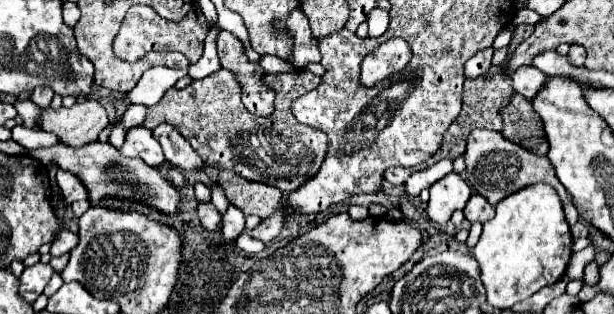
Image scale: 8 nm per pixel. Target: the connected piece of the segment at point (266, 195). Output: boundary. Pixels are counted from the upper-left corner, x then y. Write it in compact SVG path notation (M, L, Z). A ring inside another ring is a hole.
M221 171L217 181L225 189L231 205L239 207L245 215L257 215L261 219L273 215L275 207L279 207L279 201L283 197L277 187L247 181L233 171Z

